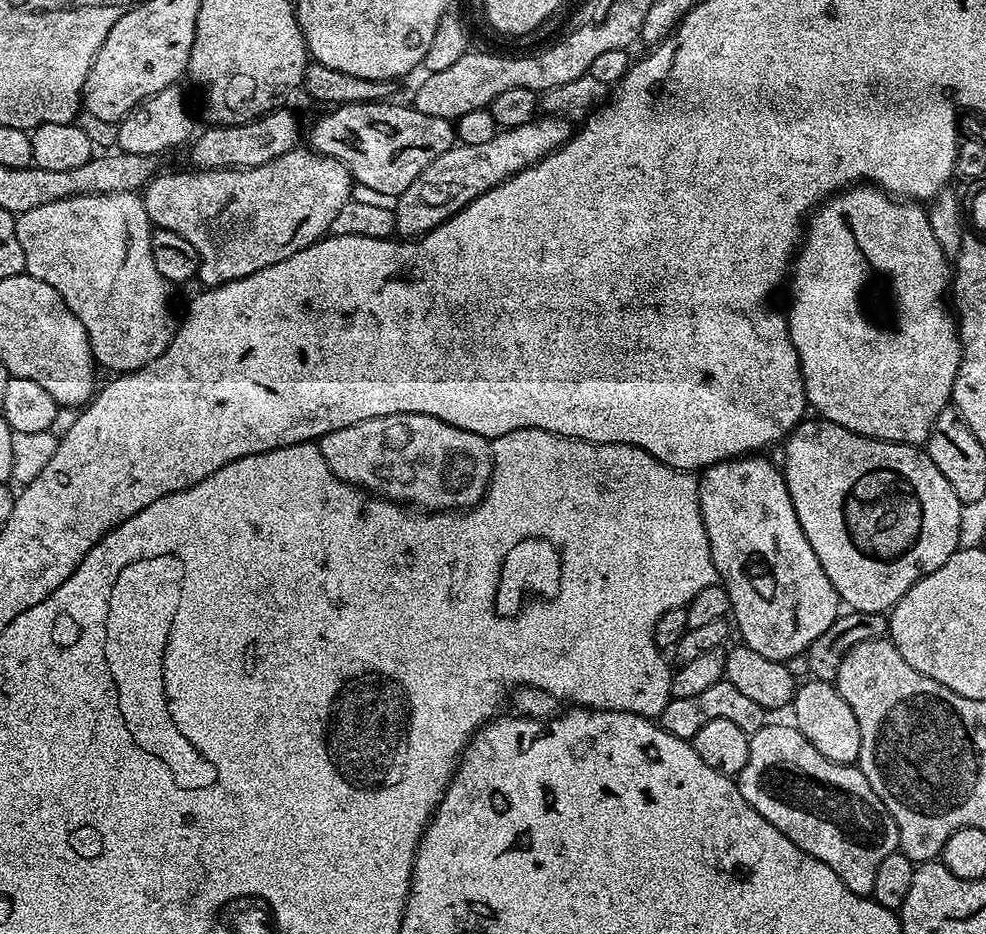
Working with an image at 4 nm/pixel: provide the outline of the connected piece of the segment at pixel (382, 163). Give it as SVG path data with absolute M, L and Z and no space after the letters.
M392 103L342 104L333 107L325 111L328 113L313 126L310 144L324 156L337 156L350 170L355 183L378 190L378 194L383 197L399 198L406 186L410 186L410 182L414 182L414 178L418 178L422 170L426 170L426 166L434 162L434 158L439 158L446 154L446 150L455 148L458 141L453 121L422 114L415 106L408 105L407 108L404 104Z

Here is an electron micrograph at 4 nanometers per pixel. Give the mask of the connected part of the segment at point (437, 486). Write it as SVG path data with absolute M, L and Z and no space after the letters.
M417 412L379 416L334 430L320 437L318 447L332 473L347 484L355 484L366 492L425 512L473 508L483 500L492 477L492 446L487 438L470 430L458 430L458 426L450 426L438 418Z

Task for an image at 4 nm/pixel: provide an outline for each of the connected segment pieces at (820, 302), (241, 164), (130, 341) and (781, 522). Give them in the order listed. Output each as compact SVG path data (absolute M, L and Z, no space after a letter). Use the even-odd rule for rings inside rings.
M853 186L828 197L812 213L807 221L806 231L798 248L798 255L790 268L792 301L788 304L786 319L790 342L798 354L798 362L802 370L804 393L811 411L816 411L813 413L817 417L834 422L854 434L862 434L875 440L893 440L895 444L915 444L917 446L923 445L927 441L938 414L942 414L942 410L949 407L954 378L958 374L960 365L962 341L958 324L950 308L950 313L948 313L948 308L944 305L944 292L946 296L946 289L950 284L949 276L949 257L945 256L942 246L938 246L938 238L934 238L934 230L930 230L930 218L927 211L919 203L901 202L875 186Z
M281 106L275 112L268 112L251 120L249 124L225 124L211 126L195 137L192 148L193 169L201 168L253 168L262 166L301 143L300 124L288 106ZM200 136L200 137L199 137ZM196 144L196 145L195 145Z
M111 192L110 194L90 194L89 196L71 196L65 200L59 200L58 202L50 202L46 206L38 206L38 210L26 210L19 213L16 216L16 237L18 242L22 242L22 254L24 255L24 266L27 275L38 278L42 282L46 282L46 286L54 286L54 290L58 290L58 294L66 302L66 306L70 306L70 310L78 317L82 322L82 326L86 330L88 335L88 341L92 347L92 356L95 358L97 365L101 369L109 368L109 373L119 374L122 372L137 372L142 366L146 366L150 362L154 362L154 358L158 358L158 354L162 354L166 350L166 346L170 346L172 341L172 334L174 331L174 320L172 324L172 312L168 309L168 291L170 291L170 285L167 280L162 278L162 274L158 274L158 266L154 266L154 258L150 254L150 238L152 237L153 223L148 219L146 210L144 209L144 201L135 192Z
M749 454L703 469L698 479L699 506L710 542L711 561L727 590L732 620L741 634L741 641L771 661L785 663L798 654L803 655L836 621L842 601L798 522L783 471L766 456Z

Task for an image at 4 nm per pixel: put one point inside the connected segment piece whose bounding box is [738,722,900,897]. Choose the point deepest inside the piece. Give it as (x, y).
(828, 810)

